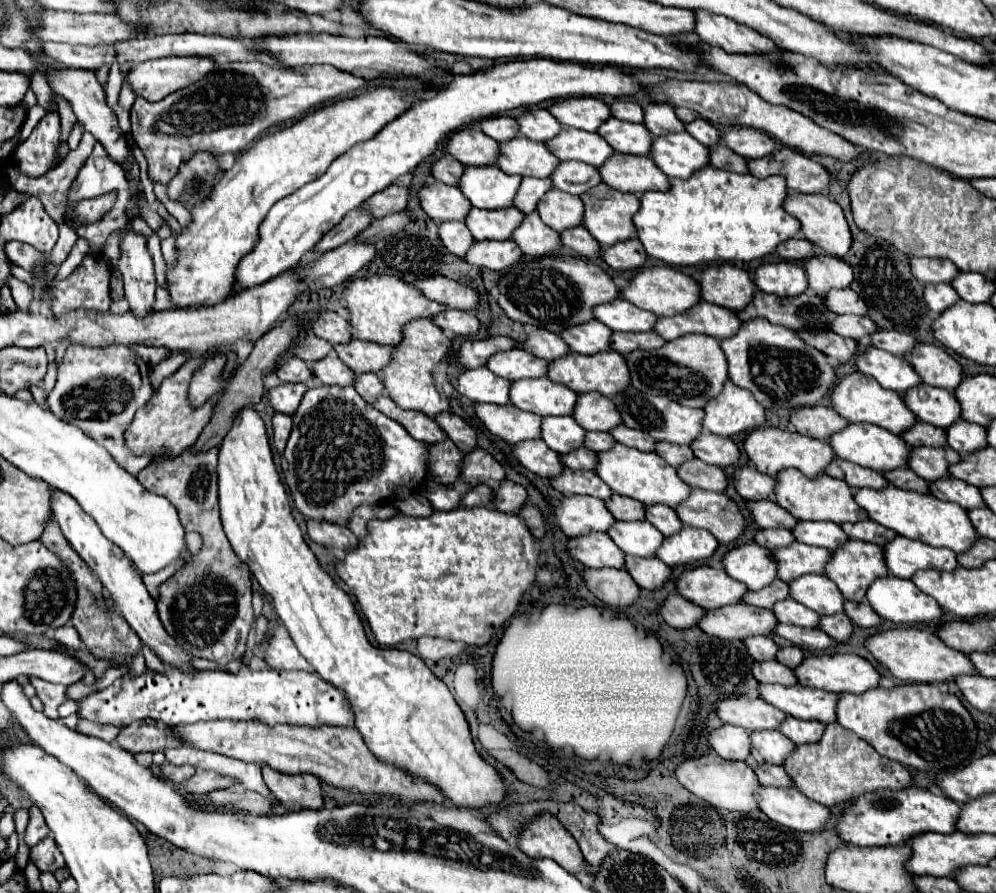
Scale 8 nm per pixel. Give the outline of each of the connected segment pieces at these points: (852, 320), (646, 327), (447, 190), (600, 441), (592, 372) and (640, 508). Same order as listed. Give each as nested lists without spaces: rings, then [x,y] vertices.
[[[837,316],[833,322],[833,332],[845,336],[845,338],[853,338],[853,340],[861,340],[863,336],[871,336],[875,332],[879,332],[879,326],[869,318],[857,318],[857,316]]]
[[[623,298],[597,306],[595,318],[615,332],[649,332],[657,324],[653,312],[641,310]]]
[[[429,182],[419,190],[421,206],[437,224],[449,220],[465,220],[469,210],[473,208],[471,202],[457,186],[449,186],[443,182]]]
[[[587,432],[587,436],[585,436],[585,446],[595,450],[595,452],[607,452],[615,444],[617,444],[615,438],[607,432]]]
[[[615,350],[609,352],[601,352],[595,356],[581,356],[575,352],[569,352],[565,358],[557,358],[549,364],[549,378],[553,382],[559,382],[579,394],[583,392],[599,392],[603,396],[615,396],[619,392],[625,390],[625,386],[631,384],[631,374],[629,374],[629,366],[625,356],[621,356]]]
[[[613,494],[613,498],[609,498],[605,502],[609,506],[609,510],[613,512],[613,516],[617,520],[645,520],[645,504],[633,500],[633,498],[625,498],[619,494]]]

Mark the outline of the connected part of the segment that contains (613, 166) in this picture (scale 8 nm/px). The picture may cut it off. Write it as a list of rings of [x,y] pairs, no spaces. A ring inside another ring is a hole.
[[[613,154],[605,166],[599,168],[601,178],[611,188],[619,192],[633,192],[637,196],[657,190],[671,190],[669,176],[649,156],[631,156],[631,154]]]

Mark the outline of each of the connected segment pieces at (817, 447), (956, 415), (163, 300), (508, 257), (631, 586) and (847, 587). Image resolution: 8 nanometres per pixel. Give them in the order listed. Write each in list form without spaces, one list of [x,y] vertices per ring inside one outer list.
[[[765,426],[757,432],[753,430],[747,436],[747,440],[743,442],[743,448],[745,448],[749,460],[757,466],[757,470],[763,472],[763,474],[769,474],[773,478],[781,470],[787,470],[787,468],[797,468],[807,478],[817,478],[837,458],[829,442],[813,440],[809,436],[801,436],[799,432],[789,432],[789,430],[781,430],[781,428],[769,428],[769,426]]]
[[[919,386],[917,390],[909,390],[903,394],[905,404],[917,414],[917,418],[925,424],[949,428],[951,424],[961,420],[961,404],[953,392],[933,386]]]
[[[157,288],[157,296],[155,296],[155,310],[171,310],[171,308],[177,308],[169,296],[169,290],[165,288]]]
[[[485,240],[485,242],[475,242],[465,256],[469,264],[489,268],[489,270],[507,270],[513,264],[521,262],[523,252],[513,240]]]
[[[601,568],[583,572],[583,580],[587,582],[589,590],[609,606],[631,606],[637,602],[641,588],[633,582],[631,574],[625,570],[615,568]]]
[[[851,540],[841,550],[835,550],[833,562],[827,566],[827,578],[831,578],[851,602],[863,602],[869,584],[885,578],[885,574],[889,576],[883,548],[861,540]]]

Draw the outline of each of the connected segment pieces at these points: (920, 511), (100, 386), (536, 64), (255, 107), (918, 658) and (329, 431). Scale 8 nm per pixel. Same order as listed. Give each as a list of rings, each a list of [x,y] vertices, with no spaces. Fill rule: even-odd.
[[[889,484],[883,490],[871,490],[871,488],[857,490],[855,502],[861,504],[863,510],[867,510],[869,518],[879,522],[881,526],[891,528],[905,538],[925,542],[929,546],[951,548],[955,554],[967,552],[979,540],[979,534],[973,528],[969,512],[965,508],[961,508],[959,504],[941,502],[939,498],[935,498],[931,494],[915,494],[915,492],[901,490],[901,488],[895,488],[893,484]]]
[[[69,346],[59,366],[59,376],[55,388],[47,394],[47,404],[51,412],[69,422],[79,426],[85,434],[89,434],[97,444],[105,446],[113,458],[133,476],[137,476],[145,466],[151,462],[151,454],[135,456],[125,446],[125,430],[133,422],[139,408],[147,406],[153,396],[153,388],[149,384],[149,366],[135,356],[127,346]]]
[[[527,58],[527,60],[511,60],[511,62],[507,62],[507,64],[499,64],[499,66],[495,66],[495,68],[487,68],[487,70],[481,70],[481,72],[475,72],[475,74],[469,74],[469,76],[463,76],[463,74],[455,74],[455,82],[451,82],[445,90],[439,90],[439,92],[435,92],[431,98],[427,98],[427,100],[419,100],[419,102],[415,102],[409,110],[405,110],[405,114],[401,114],[397,120],[393,120],[393,122],[389,122],[379,134],[375,134],[371,140],[365,140],[365,142],[359,142],[357,146],[353,146],[349,152],[345,152],[345,154],[341,154],[335,162],[331,162],[331,166],[329,166],[329,170],[321,176],[321,178],[317,178],[317,180],[313,180],[313,182],[309,182],[309,184],[305,184],[305,186],[301,186],[299,190],[295,190],[293,194],[289,194],[289,198],[283,198],[283,200],[279,200],[271,210],[269,210],[269,214],[267,214],[267,218],[261,222],[261,226],[259,226],[259,238],[257,238],[257,242],[255,242],[255,246],[253,246],[253,250],[251,252],[247,252],[243,258],[241,258],[241,262],[239,262],[239,266],[237,266],[237,270],[235,270],[235,290],[239,292],[239,290],[247,290],[247,288],[253,288],[253,286],[257,286],[257,284],[263,284],[263,282],[267,282],[269,278],[275,278],[275,276],[279,276],[281,272],[285,272],[285,270],[289,270],[289,268],[293,268],[293,266],[297,266],[299,262],[301,262],[301,256],[303,254],[307,254],[309,250],[313,250],[315,248],[315,244],[321,240],[321,236],[325,236],[331,228],[333,228],[333,224],[337,224],[337,222],[341,222],[341,218],[349,212],[349,210],[353,210],[353,208],[357,208],[359,204],[363,204],[367,198],[371,198],[373,194],[377,194],[377,192],[381,192],[381,190],[385,190],[387,186],[391,186],[399,176],[403,176],[403,174],[407,174],[407,172],[411,172],[413,168],[417,168],[419,166],[419,162],[423,162],[425,158],[429,158],[435,150],[437,150],[437,146],[451,134],[451,132],[455,132],[455,130],[459,130],[459,128],[463,128],[463,126],[469,126],[471,122],[479,122],[479,120],[483,120],[483,118],[489,118],[489,116],[497,116],[497,114],[501,114],[501,112],[507,112],[507,110],[513,110],[513,108],[519,108],[519,106],[531,106],[531,104],[539,104],[539,102],[543,102],[543,100],[551,100],[551,98],[571,98],[571,96],[625,96],[625,94],[637,94],[641,90],[641,84],[637,82],[637,80],[633,80],[631,76],[627,76],[627,74],[623,74],[623,72],[619,72],[619,70],[615,70],[615,68],[611,68],[611,66],[605,66],[605,68],[597,68],[597,66],[583,66],[583,64],[575,64],[575,62],[557,62],[557,60],[547,60],[547,58]]]
[[[227,62],[221,64],[213,74],[205,76],[201,82],[191,84],[183,90],[177,90],[163,100],[149,102],[145,98],[137,98],[131,108],[131,138],[141,148],[149,164],[149,178],[167,184],[173,178],[173,172],[179,170],[179,164],[189,158],[197,150],[209,150],[213,154],[223,152],[241,152],[265,130],[283,124],[295,122],[301,116],[309,114],[311,108],[319,108],[337,98],[345,98],[347,94],[355,94],[365,88],[367,80],[353,76],[349,72],[341,72],[333,66],[297,66],[297,68],[279,68],[265,66],[261,62]]]
[[[917,628],[887,630],[871,636],[865,642],[865,646],[875,656],[877,662],[887,666],[889,672],[903,682],[935,684],[935,682],[951,682],[953,678],[959,678],[963,674],[979,674],[973,662],[969,660],[969,656],[965,656],[955,648],[949,648],[931,630],[917,630]]]
[[[317,386],[305,394],[297,414],[293,414],[293,430],[281,466],[285,482],[293,492],[295,508],[307,520],[347,526],[361,504],[387,502],[397,496],[399,488],[419,490],[429,474],[429,444],[415,440],[399,422],[375,410],[353,386]]]

